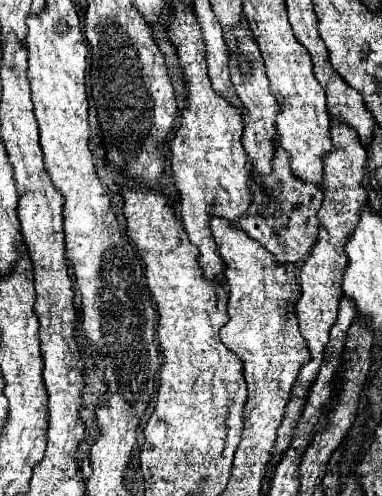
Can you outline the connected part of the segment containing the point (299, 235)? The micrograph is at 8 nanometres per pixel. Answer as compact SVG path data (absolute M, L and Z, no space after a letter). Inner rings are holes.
M277 144L273 156L273 172L263 178L257 178L251 172L251 182L249 182L251 204L245 216L241 216L237 224L253 240L265 244L265 248L279 262L296 264L308 257L311 246L317 240L317 210L321 206L323 192L319 190L319 186L297 178L291 172L289 162L291 162L289 154L285 154L285 150ZM259 180L263 180L263 184Z

